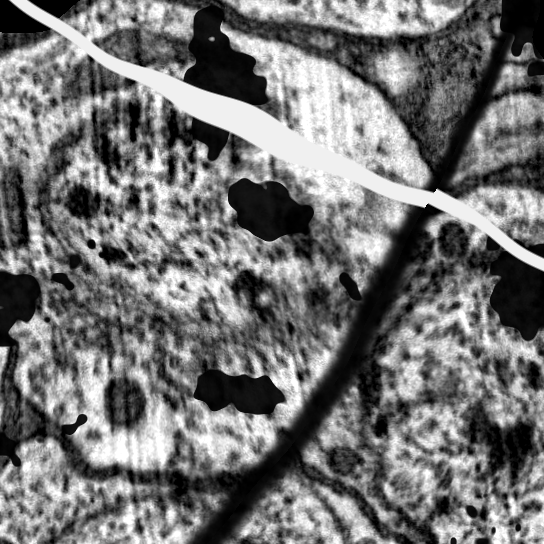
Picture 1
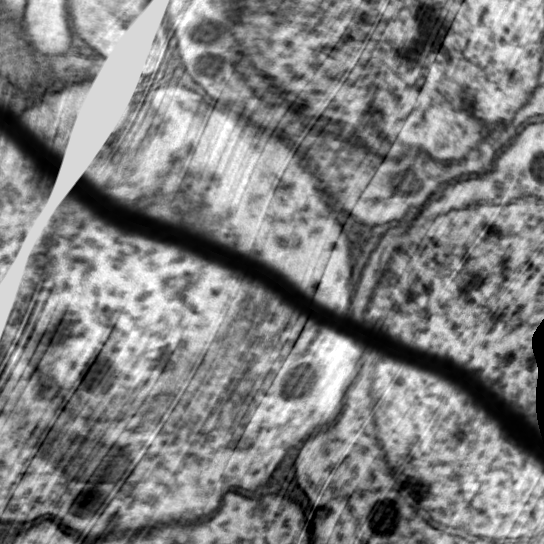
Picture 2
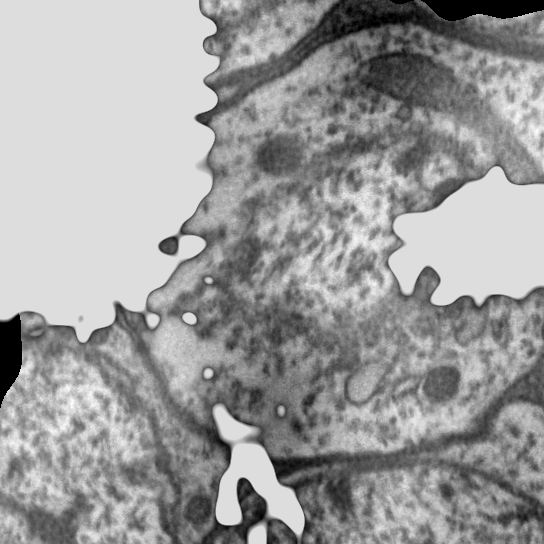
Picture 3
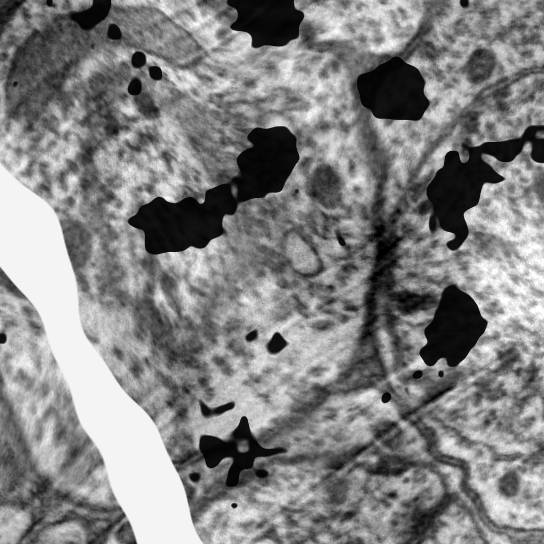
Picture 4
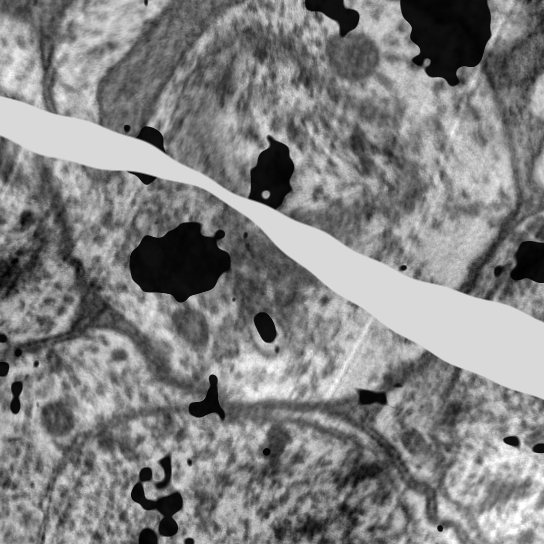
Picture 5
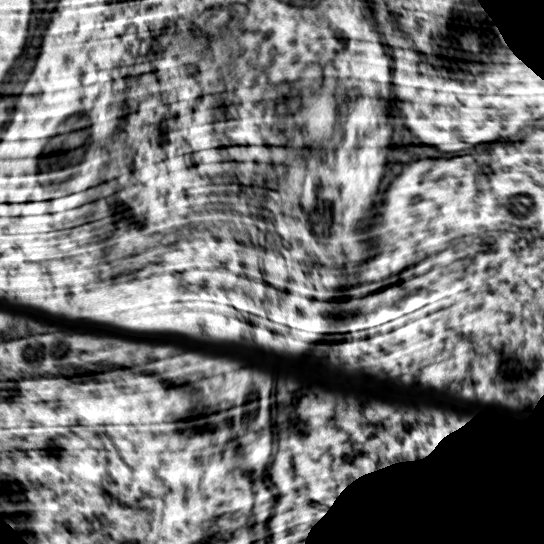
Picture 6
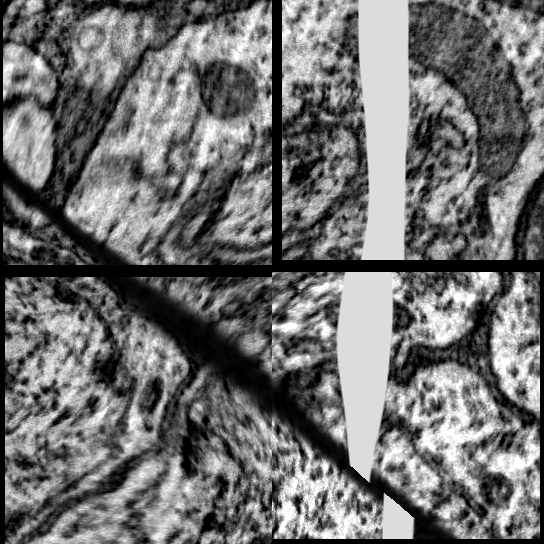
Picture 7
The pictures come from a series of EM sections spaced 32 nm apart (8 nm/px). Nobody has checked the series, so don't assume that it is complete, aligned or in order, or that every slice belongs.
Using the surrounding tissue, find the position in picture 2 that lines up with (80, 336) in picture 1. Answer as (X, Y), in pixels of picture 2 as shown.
(237, 421)

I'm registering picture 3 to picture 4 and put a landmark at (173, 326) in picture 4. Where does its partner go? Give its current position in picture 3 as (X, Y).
(250, 279)

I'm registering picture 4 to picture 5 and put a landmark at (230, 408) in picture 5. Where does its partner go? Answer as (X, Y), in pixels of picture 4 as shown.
(382, 249)

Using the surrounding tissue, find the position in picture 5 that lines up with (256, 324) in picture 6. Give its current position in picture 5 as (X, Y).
(319, 352)

